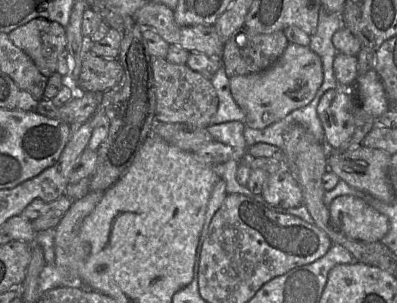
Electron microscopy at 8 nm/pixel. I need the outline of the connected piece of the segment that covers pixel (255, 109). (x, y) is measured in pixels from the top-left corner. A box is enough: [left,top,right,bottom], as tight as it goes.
[230,43,323,129]

